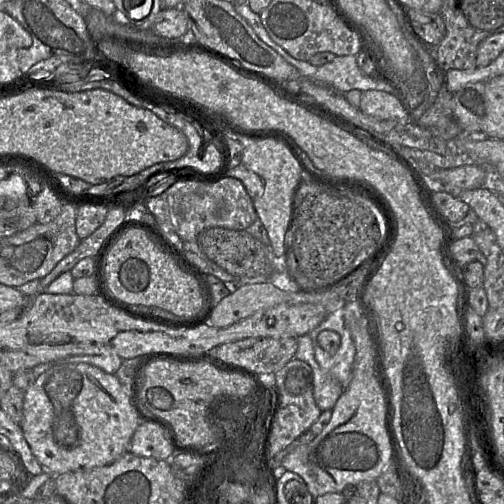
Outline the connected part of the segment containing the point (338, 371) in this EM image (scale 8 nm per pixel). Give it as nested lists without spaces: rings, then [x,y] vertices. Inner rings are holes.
[[[338,309],[329,313],[320,325],[310,334],[298,337],[298,349],[295,358],[306,362],[313,372],[314,398],[321,411],[332,410],[352,379],[356,349],[350,330],[344,320],[344,311]],[[323,330],[335,331],[340,336],[340,347],[334,354],[329,354],[317,342],[318,334]]]

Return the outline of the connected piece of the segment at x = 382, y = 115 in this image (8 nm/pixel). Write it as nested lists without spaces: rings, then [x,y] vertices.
[[[382,90],[362,92],[360,109],[363,113],[380,120],[407,124],[409,119],[400,100],[394,94]]]

